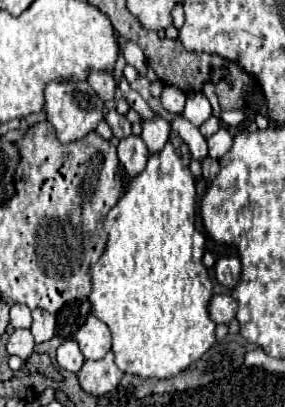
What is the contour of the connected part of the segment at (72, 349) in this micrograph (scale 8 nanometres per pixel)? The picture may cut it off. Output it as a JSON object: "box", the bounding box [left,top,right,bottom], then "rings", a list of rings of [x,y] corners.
{"box":[57,340,85,372],"rings":[[[67,340],[57,348],[57,362],[59,362],[61,368],[65,368],[69,372],[79,372],[81,370],[85,358],[83,358],[75,340]]]}

